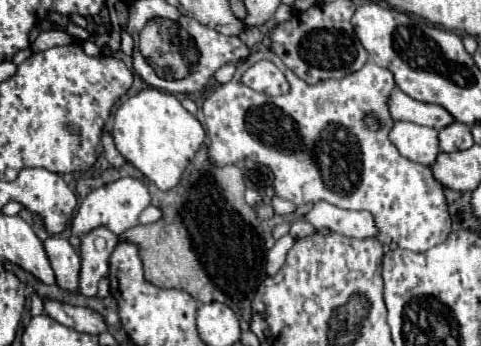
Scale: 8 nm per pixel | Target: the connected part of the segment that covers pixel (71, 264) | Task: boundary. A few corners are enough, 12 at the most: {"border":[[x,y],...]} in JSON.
{"border":[[47,237],[45,253],[61,289],[77,291],[81,257],[63,237]]}

